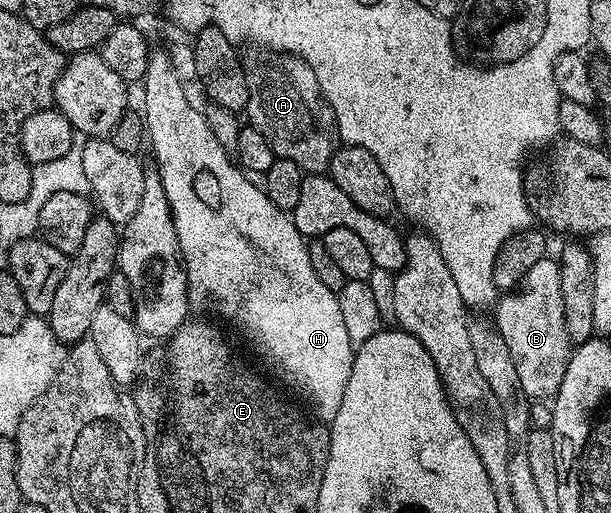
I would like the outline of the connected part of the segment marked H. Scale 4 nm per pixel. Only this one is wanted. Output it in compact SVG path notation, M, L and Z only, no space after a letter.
M151 49L148 72L141 80L140 89L146 101L144 121L148 150L154 153L154 162L158 165L156 173L164 184L176 240L180 240L189 305L191 302L198 310L211 310L243 326L250 333L255 348L274 369L275 376L299 390L323 418L319 418L323 423L333 422L336 412L340 412L340 400L344 400L344 388L348 388L348 376L352 376L356 348L348 340L348 328L344 328L344 312L340 312L337 293L324 288L312 269L307 239L296 228L293 217L276 208L276 204L268 200L265 189L259 183L257 186L254 183L257 181L236 164L227 147L216 140L212 128L208 128L205 113L190 106L187 87L180 76L176 76L165 49Z

